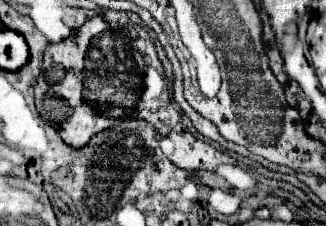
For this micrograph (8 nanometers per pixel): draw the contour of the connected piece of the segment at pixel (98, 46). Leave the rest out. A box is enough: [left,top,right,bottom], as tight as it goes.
[35,17,145,149]

